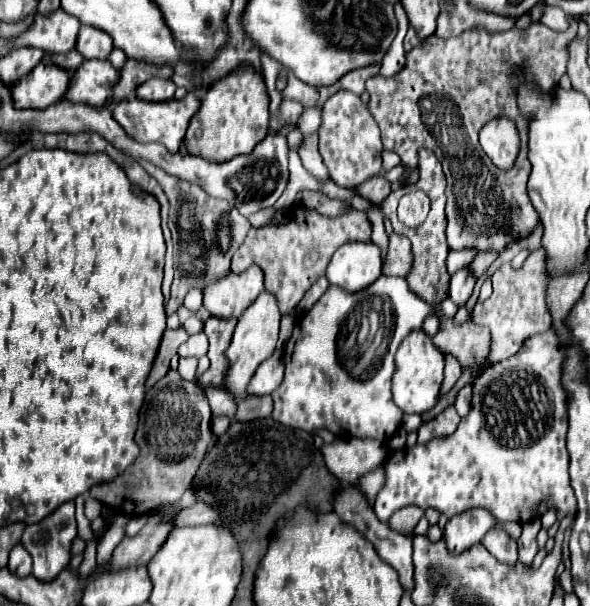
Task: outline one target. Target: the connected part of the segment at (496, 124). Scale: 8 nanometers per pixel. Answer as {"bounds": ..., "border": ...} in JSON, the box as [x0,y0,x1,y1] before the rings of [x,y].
{"bounds":[479,115,519,171],"border":[[[503,115],[485,123],[485,127],[479,131],[479,143],[489,155],[491,163],[501,171],[509,171],[519,155],[517,127]]]}

